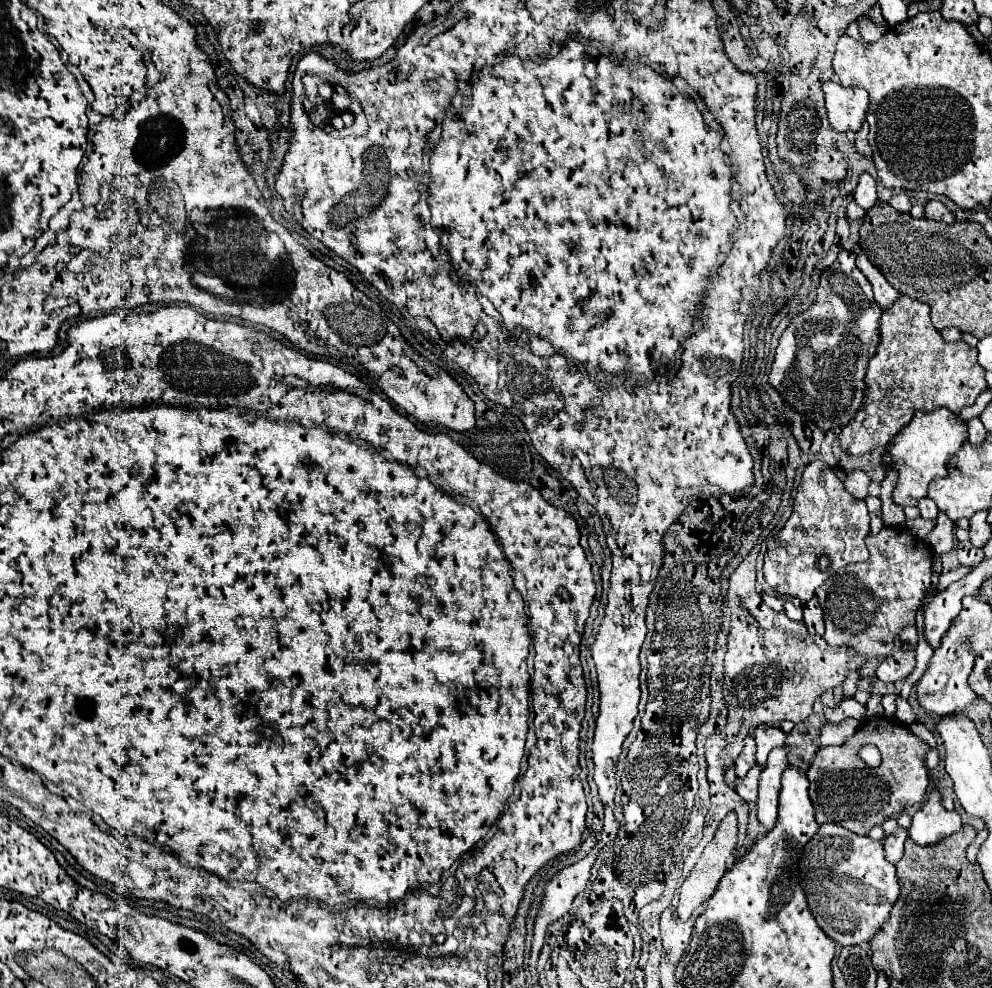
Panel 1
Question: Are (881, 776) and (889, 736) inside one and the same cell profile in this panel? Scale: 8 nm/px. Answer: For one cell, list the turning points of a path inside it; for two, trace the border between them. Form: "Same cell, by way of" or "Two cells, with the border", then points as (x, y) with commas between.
Same cell, by way of (884, 766)

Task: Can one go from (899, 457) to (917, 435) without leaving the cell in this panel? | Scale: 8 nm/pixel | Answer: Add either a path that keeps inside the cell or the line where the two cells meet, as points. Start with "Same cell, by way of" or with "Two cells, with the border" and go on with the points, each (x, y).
Same cell, by way of (904, 445)

